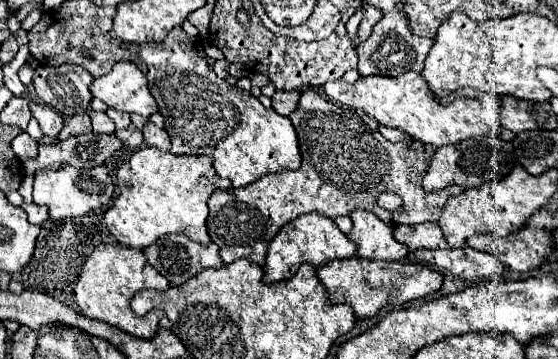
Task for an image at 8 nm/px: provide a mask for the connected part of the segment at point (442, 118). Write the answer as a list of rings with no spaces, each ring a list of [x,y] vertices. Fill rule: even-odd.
[[[406,72],[402,76],[362,76],[354,84],[348,84],[346,80],[326,82],[324,92],[332,102],[340,102],[354,110],[364,110],[382,126],[404,130],[412,138],[436,148],[490,132],[482,120],[482,108],[478,100],[456,98],[452,104],[444,106],[432,98],[424,78],[418,72]]]

